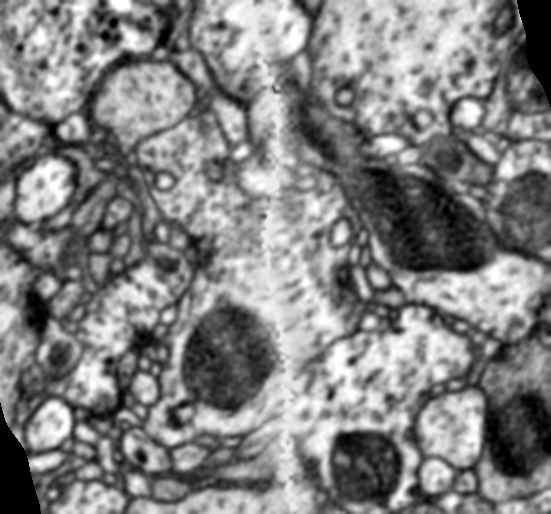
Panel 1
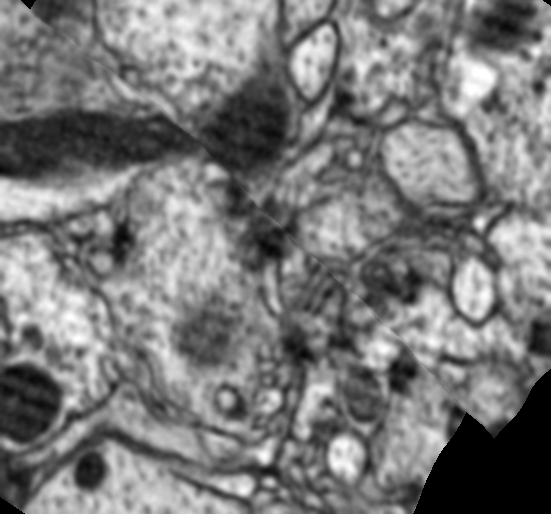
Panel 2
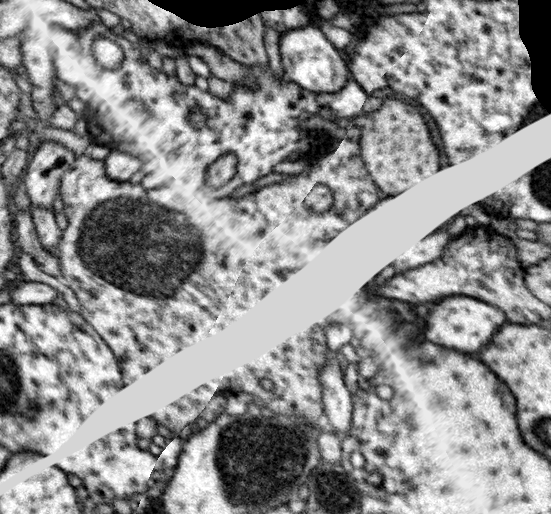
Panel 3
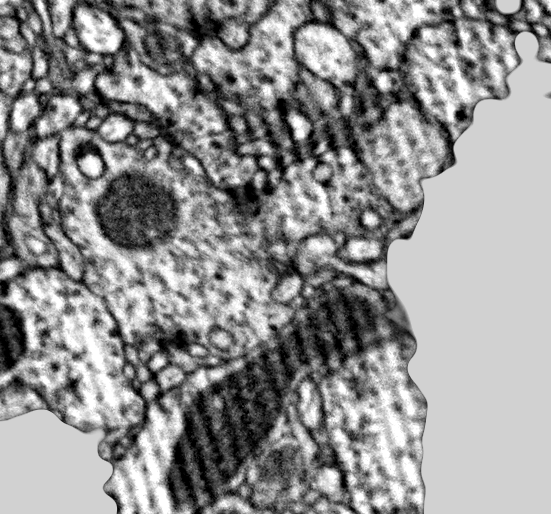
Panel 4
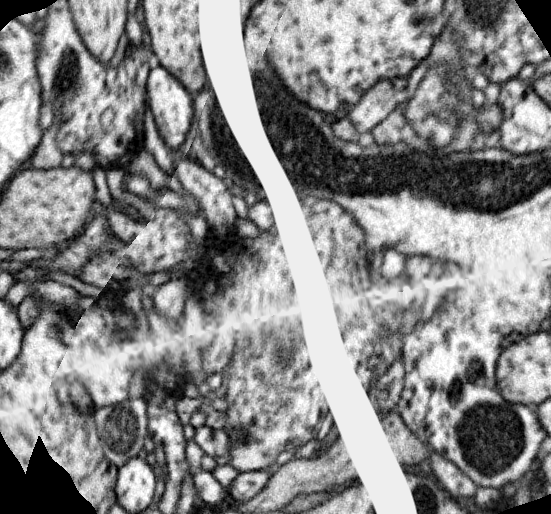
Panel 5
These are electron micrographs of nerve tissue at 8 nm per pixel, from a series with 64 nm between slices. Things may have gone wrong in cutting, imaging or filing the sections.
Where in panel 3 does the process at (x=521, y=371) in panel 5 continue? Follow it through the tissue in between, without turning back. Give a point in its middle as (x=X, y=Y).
(x=36, y=496)

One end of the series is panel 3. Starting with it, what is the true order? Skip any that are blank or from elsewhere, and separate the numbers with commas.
3, 1, 4, 2, 5

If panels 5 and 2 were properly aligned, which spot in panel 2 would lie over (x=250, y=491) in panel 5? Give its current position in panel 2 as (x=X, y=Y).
(x=224, y=453)

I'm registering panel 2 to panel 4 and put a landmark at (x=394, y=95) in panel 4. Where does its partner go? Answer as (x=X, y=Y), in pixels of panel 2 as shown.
(x=474, y=204)

